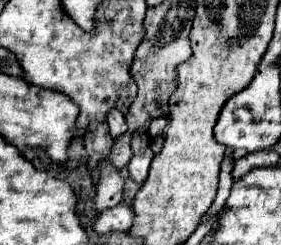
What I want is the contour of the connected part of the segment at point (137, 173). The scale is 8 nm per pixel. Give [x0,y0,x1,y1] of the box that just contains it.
[129,135,153,183]

